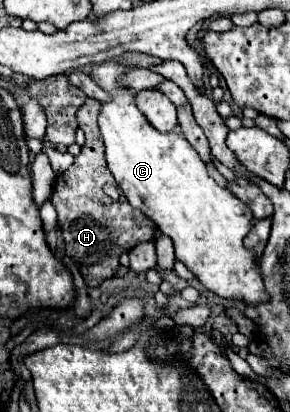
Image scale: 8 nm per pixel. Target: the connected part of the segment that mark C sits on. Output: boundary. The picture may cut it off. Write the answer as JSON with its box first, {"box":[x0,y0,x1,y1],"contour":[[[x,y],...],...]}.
{"box":[92,65,270,305],"contour":[[[92,65],[92,79],[110,91],[112,101],[102,105],[98,125],[106,145],[108,167],[132,207],[146,213],[156,227],[174,241],[176,259],[185,264],[198,281],[222,299],[260,305],[270,299],[258,269],[254,251],[244,247],[244,237],[254,225],[248,205],[220,187],[206,171],[194,147],[172,133],[160,133],[146,123],[134,107],[134,95],[118,85],[126,65]]]}

